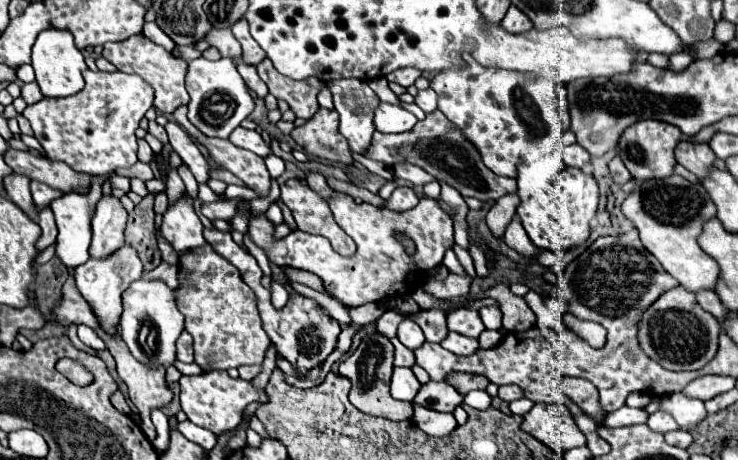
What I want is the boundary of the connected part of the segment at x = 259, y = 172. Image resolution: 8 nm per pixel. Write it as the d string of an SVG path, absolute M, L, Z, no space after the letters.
M180 106L172 112L172 120L176 120L198 144L202 144L208 154L210 160L220 166L230 170L234 176L237 176L250 188L262 197L266 197L270 192L270 175L266 170L266 164L260 156L254 156L248 150L242 150L238 146L234 146L230 140L224 138L206 138L198 128L194 128L194 124L190 124L190 120L186 118L186 106Z

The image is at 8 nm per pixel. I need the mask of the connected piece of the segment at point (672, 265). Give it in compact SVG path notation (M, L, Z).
M672 174L666 180L646 180L628 194L622 212L638 228L644 248L658 258L664 270L674 276L680 286L694 294L716 288L720 266L698 244L702 226L716 216L716 204L702 184L690 184L678 174Z

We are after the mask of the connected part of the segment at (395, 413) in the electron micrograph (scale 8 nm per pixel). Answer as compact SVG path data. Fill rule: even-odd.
M378 330L362 338L356 352L352 352L350 358L346 358L340 364L340 374L352 380L350 390L350 402L364 414L370 416L382 416L388 420L410 420L412 418L412 404L410 402L398 402L390 396L390 376L392 376L392 360L394 360L394 346L392 342L382 336Z

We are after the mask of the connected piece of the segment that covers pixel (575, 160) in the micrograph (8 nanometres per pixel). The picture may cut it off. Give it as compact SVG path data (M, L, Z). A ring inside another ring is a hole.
M570 144L564 148L564 164L574 168L584 168L590 162L590 154L580 144Z

